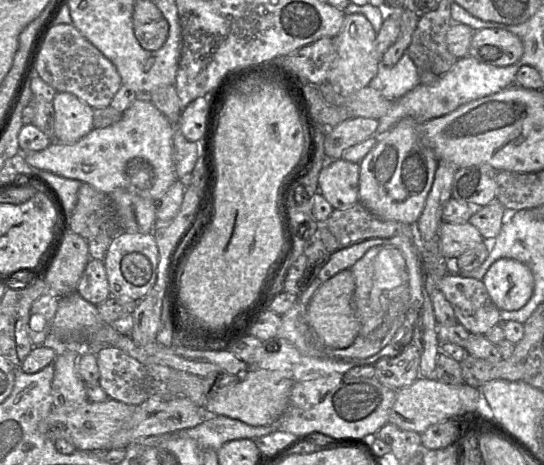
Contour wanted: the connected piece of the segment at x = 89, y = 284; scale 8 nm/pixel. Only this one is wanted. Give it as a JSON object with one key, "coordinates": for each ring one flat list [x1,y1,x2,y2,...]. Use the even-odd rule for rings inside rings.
{"coordinates":[[90,259,78,283,76,292,93,305,100,305,110,297,103,261]]}

